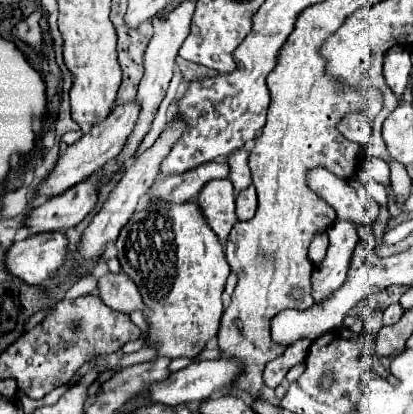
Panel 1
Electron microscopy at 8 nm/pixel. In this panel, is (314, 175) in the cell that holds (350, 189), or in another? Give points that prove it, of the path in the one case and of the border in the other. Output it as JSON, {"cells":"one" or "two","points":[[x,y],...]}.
{"cells":"one","points":[[332,187]]}

